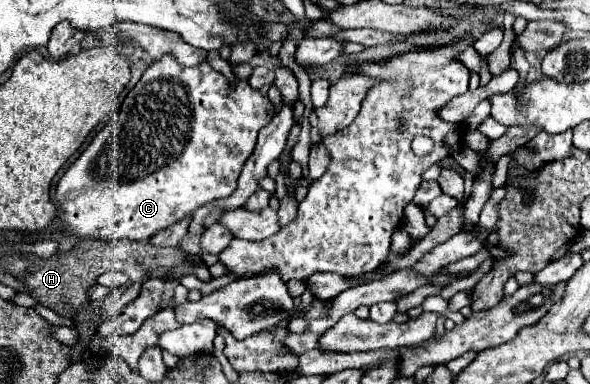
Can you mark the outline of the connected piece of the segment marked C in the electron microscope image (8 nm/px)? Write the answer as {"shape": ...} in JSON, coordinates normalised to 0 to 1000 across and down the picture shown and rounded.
{"shape":[[[276,143],[269,159],[259,159],[249,174],[249,185],[236,206],[236,216],[215,242],[215,253],[212,253],[212,263],[202,284],[202,299],[192,310],[192,320],[181,320],[178,336],[171,336],[161,352],[161,362],[137,398],[137,409],[100,466],[100,477],[97,477],[97,529],[107,544],[110,596],[120,602],[124,612],[141,617],[141,622],[158,617],[158,622],[232,622],[232,628],[249,628],[253,617],[259,617],[273,596],[283,596],[286,586],[307,576],[320,555],[327,555],[334,539],[341,539],[341,534],[347,534],[361,518],[388,513],[402,492],[402,466],[408,456],[412,430],[419,424],[419,414],[432,393],[436,346],[456,320],[456,310],[463,310],[463,299],[466,299],[466,273],[456,263],[456,253],[442,247],[439,232],[429,232],[419,206],[402,206],[402,216],[392,221],[388,206],[378,190],[364,185],[354,164],[337,164],[334,174],[307,174],[300,164],[300,154],[293,154],[293,143]]]}

